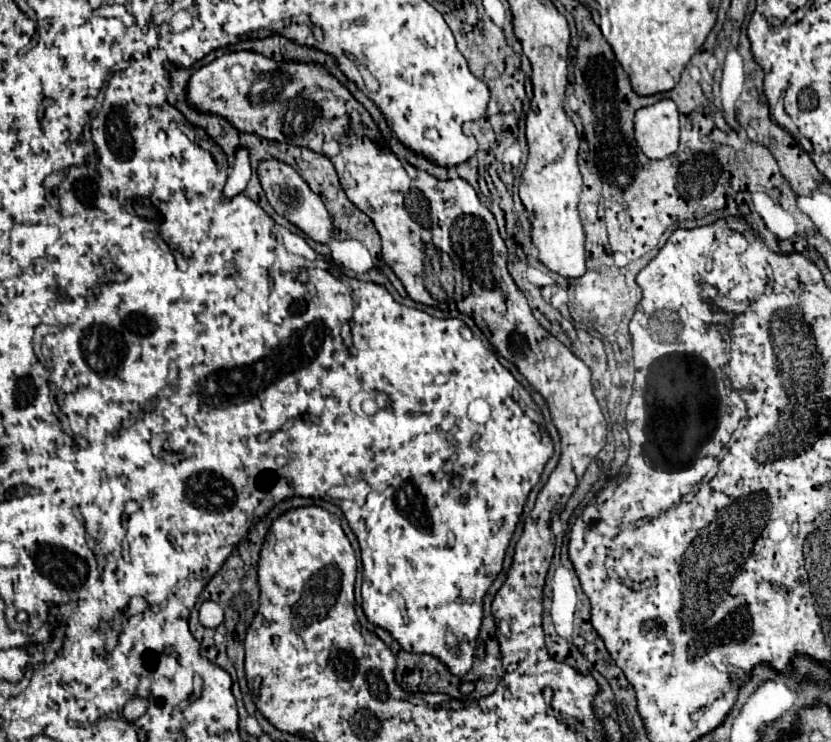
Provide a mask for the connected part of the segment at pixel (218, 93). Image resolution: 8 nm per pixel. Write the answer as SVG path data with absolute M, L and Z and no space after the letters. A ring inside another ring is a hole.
M254 52L224 54L196 70L186 86L186 102L198 112L226 118L238 132L304 146L314 152L320 152L324 140L330 140L350 124L350 110L364 110L324 68L316 64L274 62ZM234 66L242 68L240 78L232 76Z

